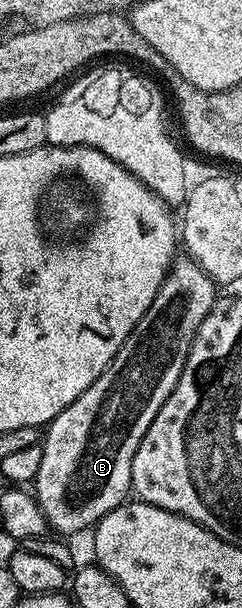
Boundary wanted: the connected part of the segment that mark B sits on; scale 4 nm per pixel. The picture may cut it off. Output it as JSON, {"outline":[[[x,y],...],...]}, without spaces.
{"outline":[[[191,258],[183,259],[177,259],[169,268],[168,276],[162,282],[154,302],[150,302],[138,326],[134,326],[126,342],[122,342],[110,366],[106,366],[103,374],[75,402],[66,406],[62,414],[54,417],[43,433],[42,466],[38,466],[34,481],[34,497],[45,516],[47,527],[53,533],[80,532],[88,527],[91,529],[100,523],[102,517],[110,514],[110,510],[129,499],[132,492],[132,463],[138,442],[142,442],[150,422],[154,422],[154,414],[158,414],[162,402],[166,402],[174,390],[198,326],[202,326],[206,314],[210,314],[218,302],[218,285]]]}

